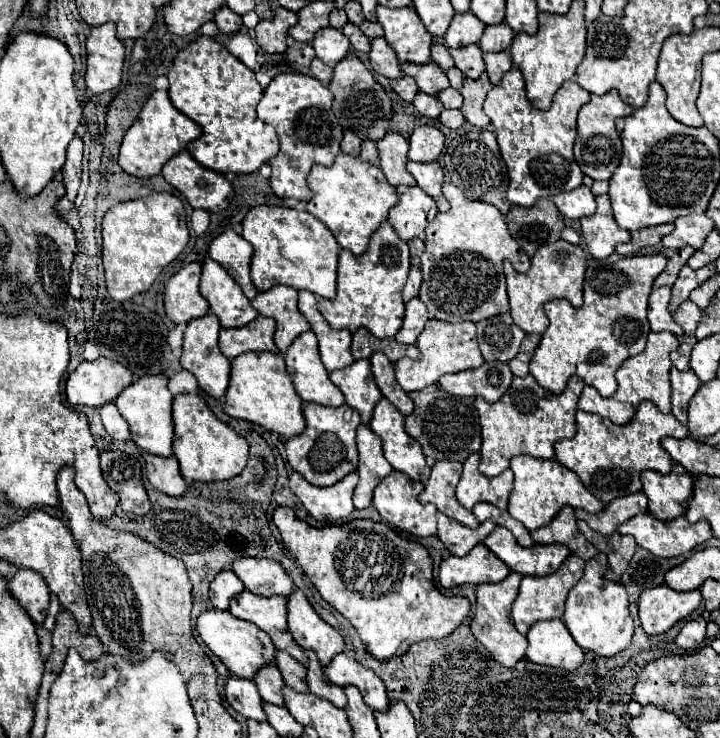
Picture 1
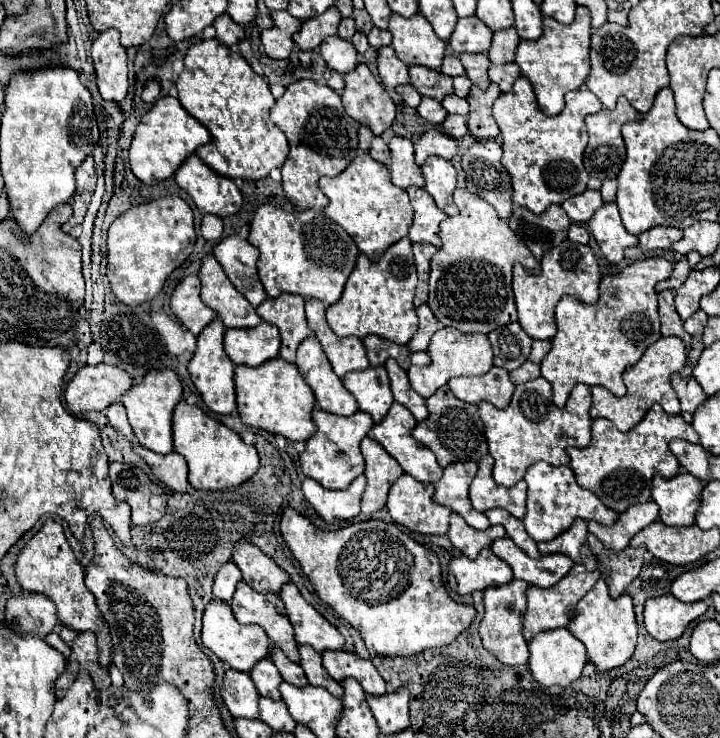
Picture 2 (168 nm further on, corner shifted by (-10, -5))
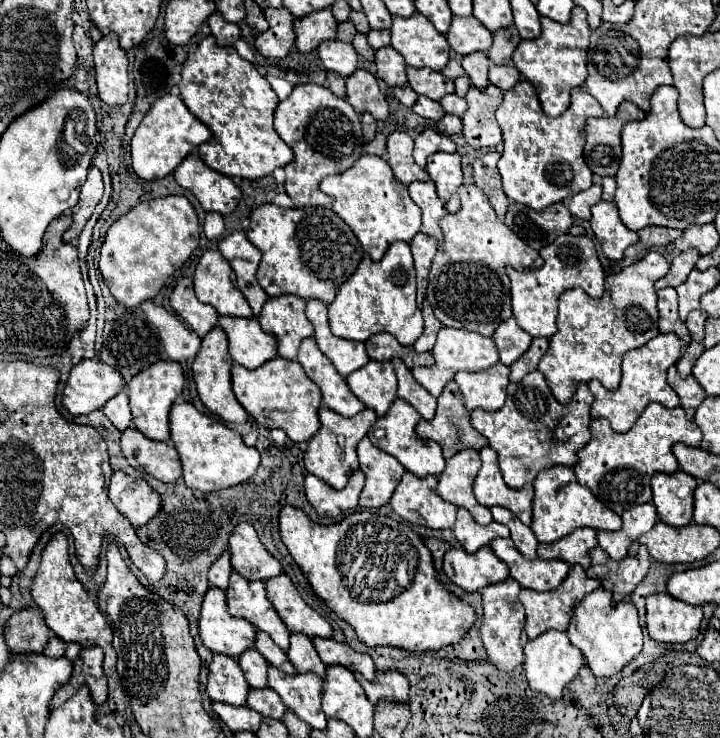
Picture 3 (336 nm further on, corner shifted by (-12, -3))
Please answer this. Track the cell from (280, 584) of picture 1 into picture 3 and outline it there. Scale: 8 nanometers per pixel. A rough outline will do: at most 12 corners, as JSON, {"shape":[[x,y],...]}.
{"shape":[[250,524],[228,538],[232,568],[248,580],[282,574]]}

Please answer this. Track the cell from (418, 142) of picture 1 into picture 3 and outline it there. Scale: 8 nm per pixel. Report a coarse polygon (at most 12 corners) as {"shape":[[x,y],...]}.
{"shape":[[436,130],[414,140],[414,160],[426,168],[434,152],[456,152],[456,144]]}

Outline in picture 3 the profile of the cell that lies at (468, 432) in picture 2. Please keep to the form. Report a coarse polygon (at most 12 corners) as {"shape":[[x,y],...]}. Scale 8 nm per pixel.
{"shape":[[448,382],[420,438],[442,446],[444,458],[480,450],[486,438],[470,424],[456,382]]}

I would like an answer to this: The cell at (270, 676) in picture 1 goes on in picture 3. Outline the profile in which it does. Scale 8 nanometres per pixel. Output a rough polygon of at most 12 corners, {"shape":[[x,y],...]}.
{"shape":[[250,648],[238,664],[252,688],[266,686],[268,664]]}

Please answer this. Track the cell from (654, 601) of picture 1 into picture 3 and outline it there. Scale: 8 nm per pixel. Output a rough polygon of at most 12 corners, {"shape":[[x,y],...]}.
{"shape":[[670,594],[646,598],[646,628],[656,642],[698,636],[700,606]]}

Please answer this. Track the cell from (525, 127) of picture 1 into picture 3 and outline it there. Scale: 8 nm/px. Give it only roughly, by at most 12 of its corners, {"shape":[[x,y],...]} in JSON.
{"shape":[[522,78],[496,110],[498,170],[532,210],[592,186],[584,126],[600,118],[582,86],[556,118]]}

